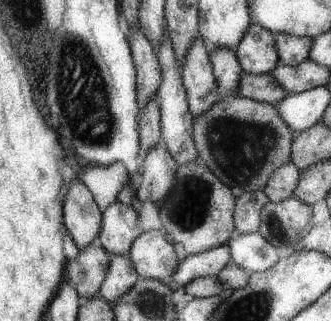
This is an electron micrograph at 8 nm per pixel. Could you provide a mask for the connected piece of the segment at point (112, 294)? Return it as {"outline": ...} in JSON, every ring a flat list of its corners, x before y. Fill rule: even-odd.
{"outline":[[110,256,110,259,110,268,107,268,106,280,103,280,102,291,99,292,109,305,115,304,123,294,127,294,140,278,127,256]]}

